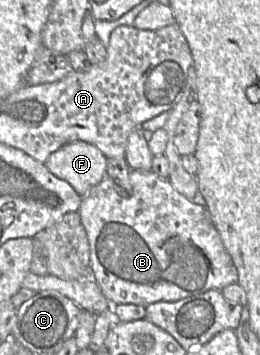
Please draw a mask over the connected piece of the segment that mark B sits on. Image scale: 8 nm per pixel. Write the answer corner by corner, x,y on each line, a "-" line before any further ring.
131,169
129,180
132,185
132,192
129,197
121,196
113,186
112,179
105,174
102,181
92,187
88,193
82,197
82,202
78,210
81,217
81,224
84,226
90,245
90,266
92,278
100,286
102,293
113,305
136,304
147,307
159,301
178,301
192,295
197,295
210,289
222,290
225,286
237,282
238,273
234,263
226,251
221,237
211,219
206,205
196,204
180,194
171,184
168,178
161,178
152,170
140,171

